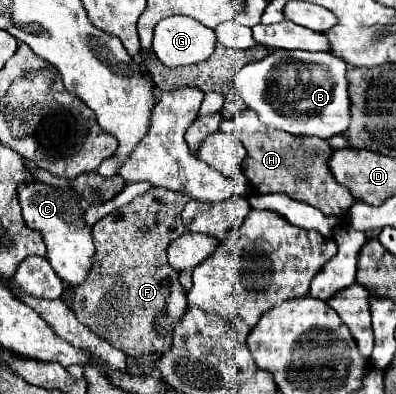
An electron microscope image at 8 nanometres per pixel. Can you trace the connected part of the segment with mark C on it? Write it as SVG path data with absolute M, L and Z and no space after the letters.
M26 184L18 186L18 198L22 206L22 214L28 228L34 228L42 234L42 240L46 244L46 258L56 272L56 276L64 282L64 286L80 286L84 278L88 278L88 272L94 264L96 246L92 240L92 226L84 222L84 212L68 192L60 192L60 188L48 186L48 184Z

